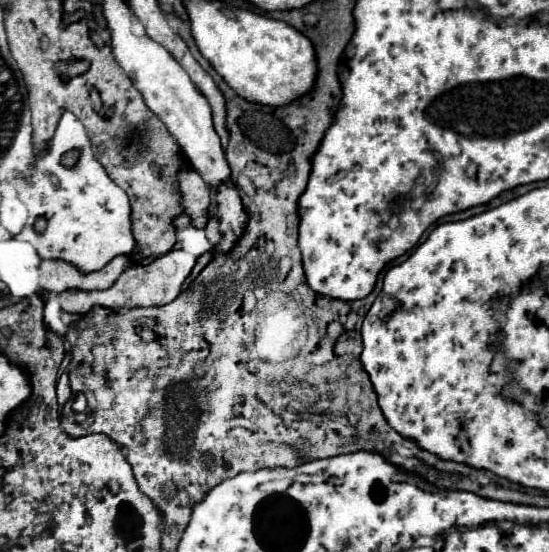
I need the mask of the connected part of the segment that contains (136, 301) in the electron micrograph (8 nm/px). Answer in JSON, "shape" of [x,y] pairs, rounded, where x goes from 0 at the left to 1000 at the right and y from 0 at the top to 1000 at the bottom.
{"shape":[[[328,451],[288,462],[270,480],[240,473],[200,524],[193,527],[117,527],[106,534],[106,545],[120,567],[160,567],[164,553],[193,553],[200,560],[233,560],[233,556],[251,556],[251,553],[255,556],[302,553],[317,545],[317,538],[324,538],[324,531],[332,527],[328,516],[346,498],[353,476],[357,476],[357,466]]]}

